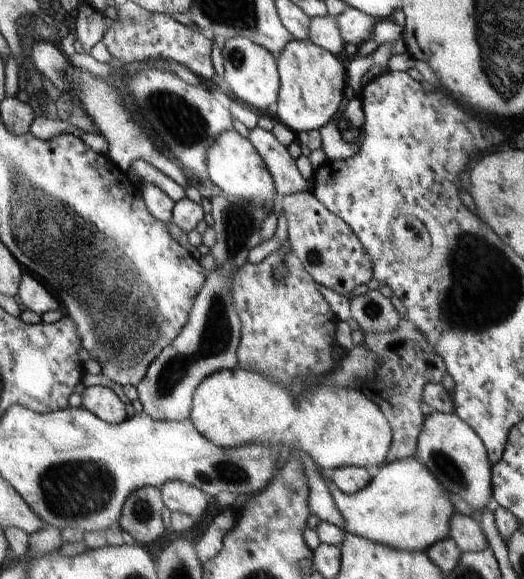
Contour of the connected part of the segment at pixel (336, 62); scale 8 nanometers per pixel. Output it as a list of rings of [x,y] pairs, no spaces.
[[[308,40],[289,41],[276,61],[280,78],[277,99],[277,121],[295,134],[321,130],[327,123],[340,117],[338,109],[344,99],[346,69],[343,63],[329,51]]]

